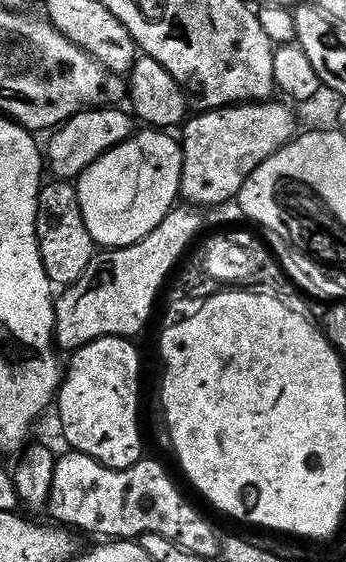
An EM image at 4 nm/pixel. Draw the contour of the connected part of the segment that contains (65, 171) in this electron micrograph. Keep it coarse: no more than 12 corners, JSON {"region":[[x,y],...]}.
{"region":[[119,107],[83,109],[52,134],[56,178],[77,178],[132,138]]}

